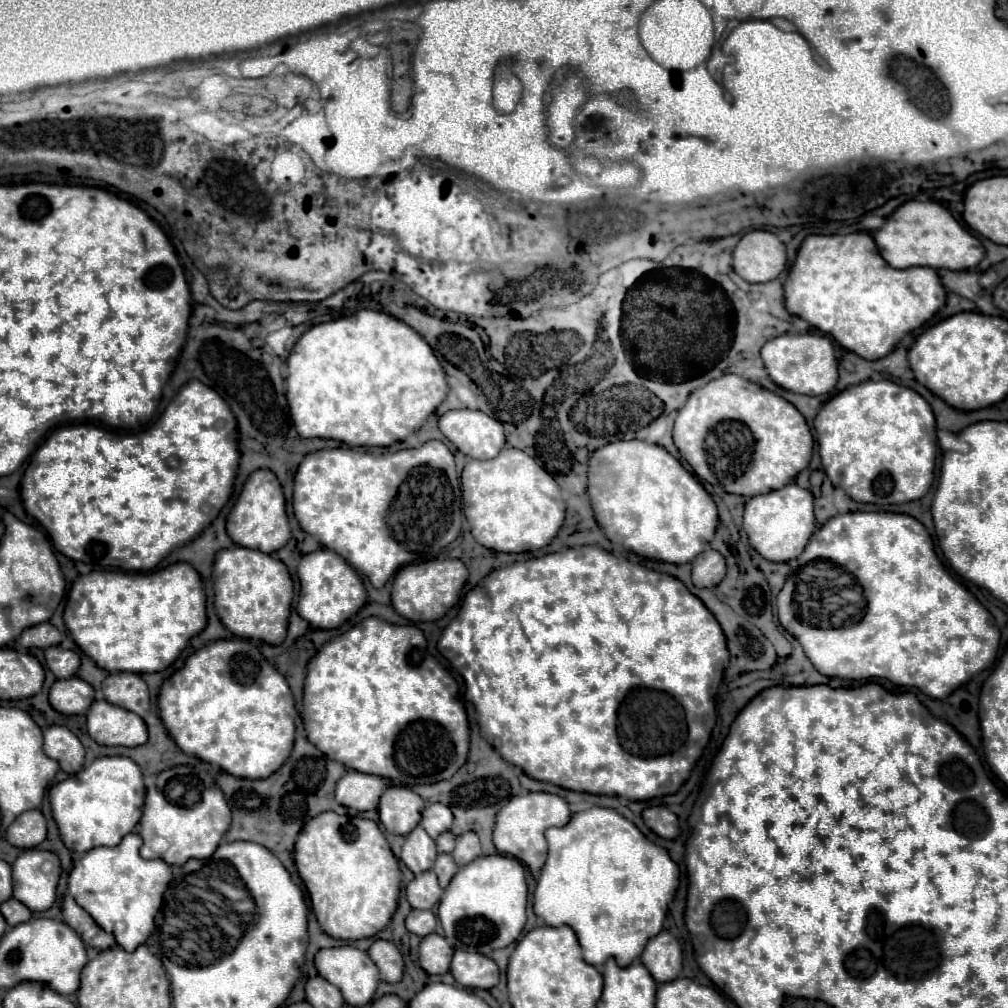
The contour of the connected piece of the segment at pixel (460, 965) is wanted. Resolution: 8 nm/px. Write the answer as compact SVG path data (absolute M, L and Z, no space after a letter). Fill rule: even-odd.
M455 951L451 961L451 975L455 981L469 989L491 989L499 983L497 965L479 953Z

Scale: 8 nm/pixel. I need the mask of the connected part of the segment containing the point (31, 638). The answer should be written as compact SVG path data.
M47 621L47 623L39 623L39 627L27 627L27 631L23 631L23 635L19 637L19 643L23 647L47 649L51 645L61 643L61 633Z

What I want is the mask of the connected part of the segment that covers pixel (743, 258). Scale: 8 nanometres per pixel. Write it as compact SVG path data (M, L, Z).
M771 231L745 233L733 251L733 271L749 283L773 281L785 263L785 245Z

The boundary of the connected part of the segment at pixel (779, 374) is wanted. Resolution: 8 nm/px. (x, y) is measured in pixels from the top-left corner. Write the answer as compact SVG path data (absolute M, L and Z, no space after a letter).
M785 333L767 341L761 349L761 359L769 377L783 389L801 395L823 395L829 393L837 383L837 359L833 345L825 335L816 333Z

